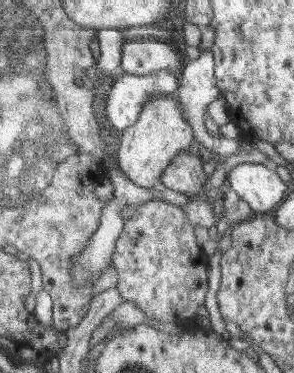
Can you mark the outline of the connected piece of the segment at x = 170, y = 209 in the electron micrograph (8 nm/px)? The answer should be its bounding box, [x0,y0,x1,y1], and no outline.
[113,198,208,322]

